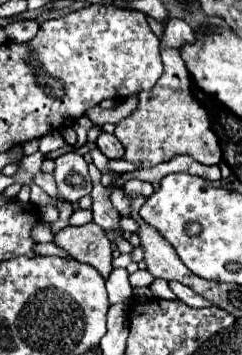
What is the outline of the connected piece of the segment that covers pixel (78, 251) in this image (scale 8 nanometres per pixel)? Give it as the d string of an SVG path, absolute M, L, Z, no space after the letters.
M88 222L84 226L68 226L60 230L54 238L56 246L64 248L78 262L94 266L104 278L110 276L112 246L110 240L106 238L106 232L98 224Z

